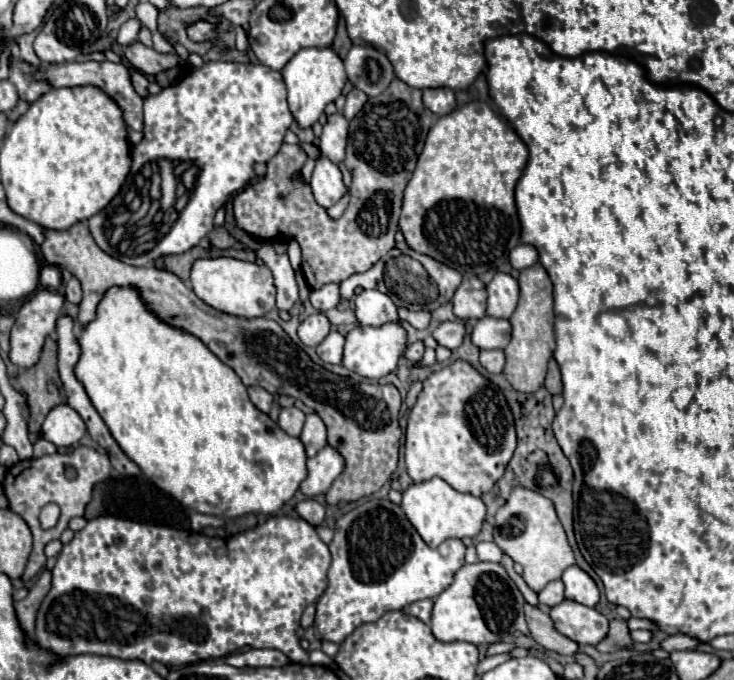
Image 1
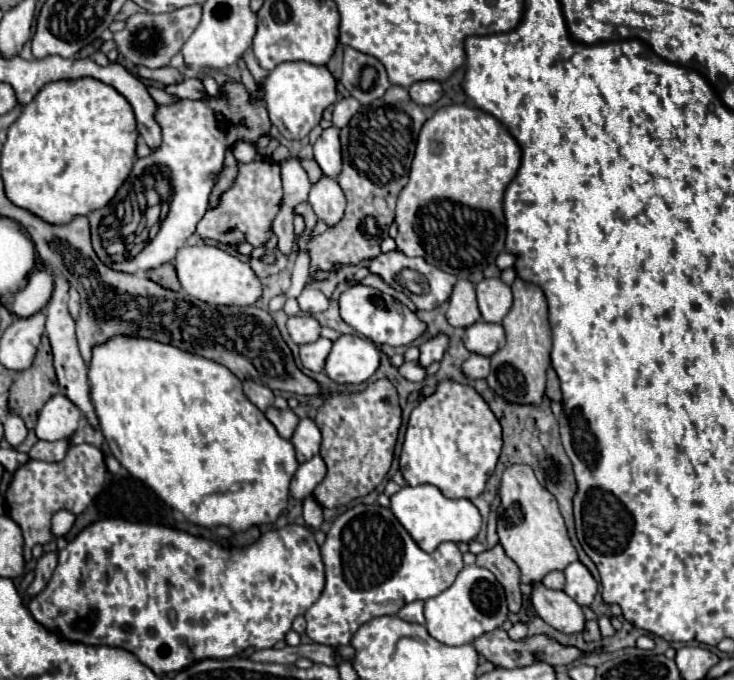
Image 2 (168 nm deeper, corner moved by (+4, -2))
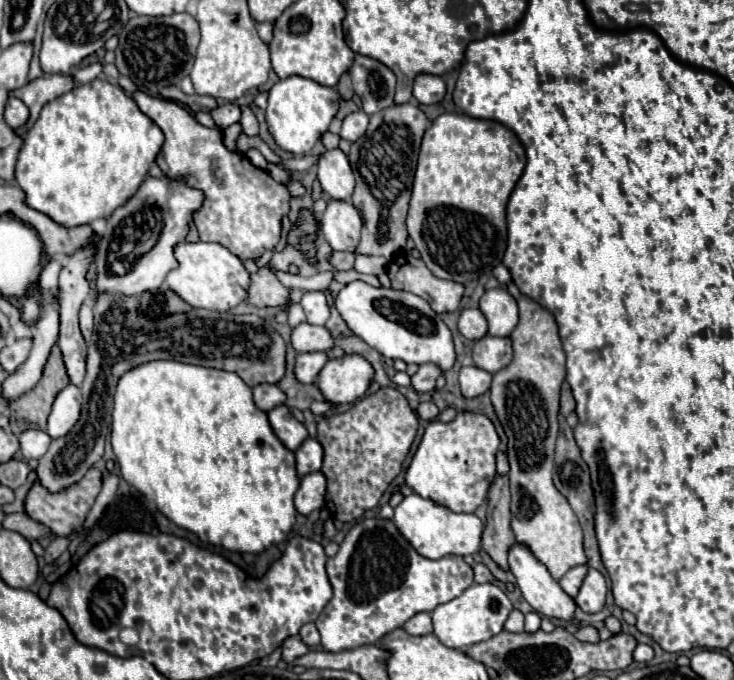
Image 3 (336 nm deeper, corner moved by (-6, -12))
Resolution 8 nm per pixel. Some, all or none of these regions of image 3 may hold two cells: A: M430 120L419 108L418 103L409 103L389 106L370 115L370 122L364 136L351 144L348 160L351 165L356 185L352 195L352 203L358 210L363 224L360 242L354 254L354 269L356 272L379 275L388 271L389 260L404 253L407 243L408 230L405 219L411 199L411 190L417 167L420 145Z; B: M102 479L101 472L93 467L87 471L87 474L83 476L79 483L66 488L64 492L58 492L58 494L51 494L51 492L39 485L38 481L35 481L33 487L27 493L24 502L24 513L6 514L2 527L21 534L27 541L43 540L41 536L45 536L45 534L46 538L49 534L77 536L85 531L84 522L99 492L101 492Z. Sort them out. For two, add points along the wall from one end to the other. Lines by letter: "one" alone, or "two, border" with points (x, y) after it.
A: two, border (355, 254), (382, 255), (388, 260)
B: two, border (24, 513), (26, 512), (33, 519), (42, 523), (50, 533)

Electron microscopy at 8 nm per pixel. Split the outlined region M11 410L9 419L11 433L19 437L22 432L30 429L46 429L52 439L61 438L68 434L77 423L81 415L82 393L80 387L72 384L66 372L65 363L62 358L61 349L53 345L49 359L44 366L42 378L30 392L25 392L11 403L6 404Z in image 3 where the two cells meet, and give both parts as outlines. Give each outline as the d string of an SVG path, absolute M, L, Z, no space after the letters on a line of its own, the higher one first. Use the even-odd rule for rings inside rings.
M53 345L49 359L44 366L42 378L30 392L25 392L6 407L11 410L9 419L11 433L19 437L22 432L30 429L46 429L47 419L53 406L53 401L67 383L70 382L62 358L61 349Z
M70 381L53 401L51 413L47 419L47 434L52 439L61 438L61 436L68 434L80 418L81 407L82 393L80 387Z

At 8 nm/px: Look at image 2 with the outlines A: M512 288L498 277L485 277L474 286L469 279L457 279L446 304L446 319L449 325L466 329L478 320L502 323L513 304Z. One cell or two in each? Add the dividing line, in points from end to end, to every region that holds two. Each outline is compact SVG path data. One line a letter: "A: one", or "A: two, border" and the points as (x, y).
A: two, border (476, 286), (475, 297), (482, 318)

